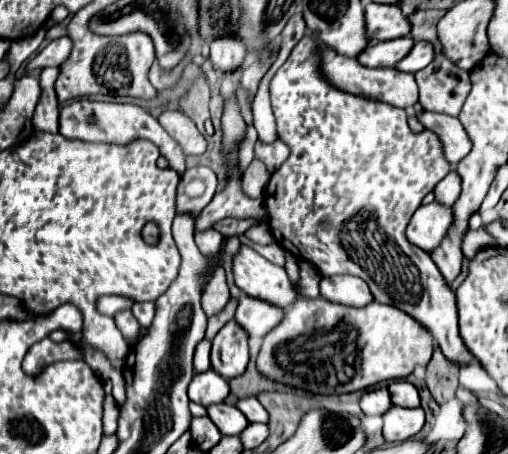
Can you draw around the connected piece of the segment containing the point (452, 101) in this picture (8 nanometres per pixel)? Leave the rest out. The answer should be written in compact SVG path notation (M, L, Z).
M437 56L427 68L415 74L419 102L425 110L457 116L471 90L469 72L457 68L447 58Z

